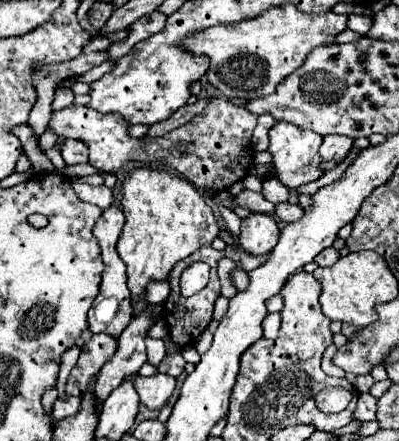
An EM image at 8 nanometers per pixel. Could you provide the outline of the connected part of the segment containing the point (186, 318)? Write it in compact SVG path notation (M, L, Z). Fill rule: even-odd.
M203 246L203 248L197 250L195 254L187 256L183 262L177 262L175 268L173 268L171 274L169 274L171 294L169 294L169 298L165 300L165 304L163 304L163 320L165 320L167 326L169 326L171 338L173 338L177 344L181 344L181 346L193 344L193 342L197 340L197 336L199 336L199 334L209 326L209 322L211 322L213 304L215 304L215 300L221 296L221 284L219 284L219 276L217 276L217 262L219 262L221 258L225 258L225 252L215 250L213 246ZM199 260L211 266L211 280L209 280L209 284L207 284L201 292L197 292L195 296L185 298L185 296L179 292L179 278L181 278L181 272L183 272L183 268L187 268L187 266L191 266L193 262L199 262Z

